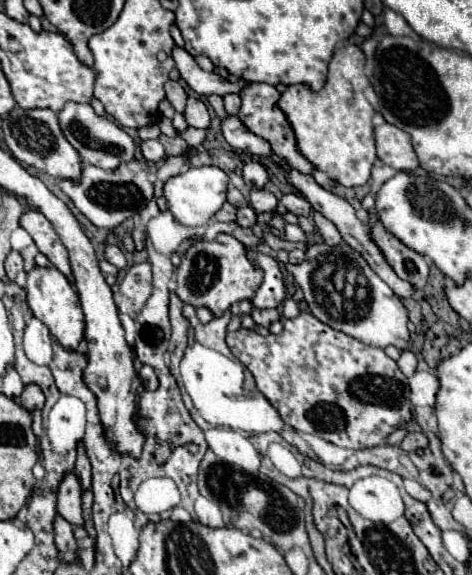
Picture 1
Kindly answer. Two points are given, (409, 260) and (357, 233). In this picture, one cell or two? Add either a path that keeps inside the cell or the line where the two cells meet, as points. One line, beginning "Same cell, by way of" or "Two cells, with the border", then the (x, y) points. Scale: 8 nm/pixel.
Two cells, with the border (367, 223), (368, 236), (375, 242), (380, 252), (383, 253), (387, 263), (393, 268), (397, 277), (411, 283), (416, 294)

